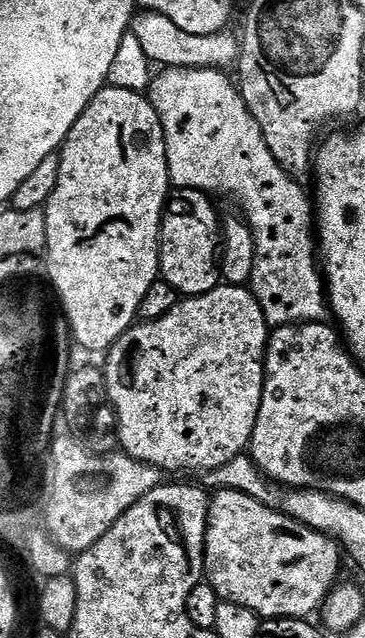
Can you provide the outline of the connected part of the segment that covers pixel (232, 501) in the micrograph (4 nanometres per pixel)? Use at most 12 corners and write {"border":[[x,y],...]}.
{"border":[[239,491],[207,507],[205,580],[263,620],[310,619],[334,538]]}

